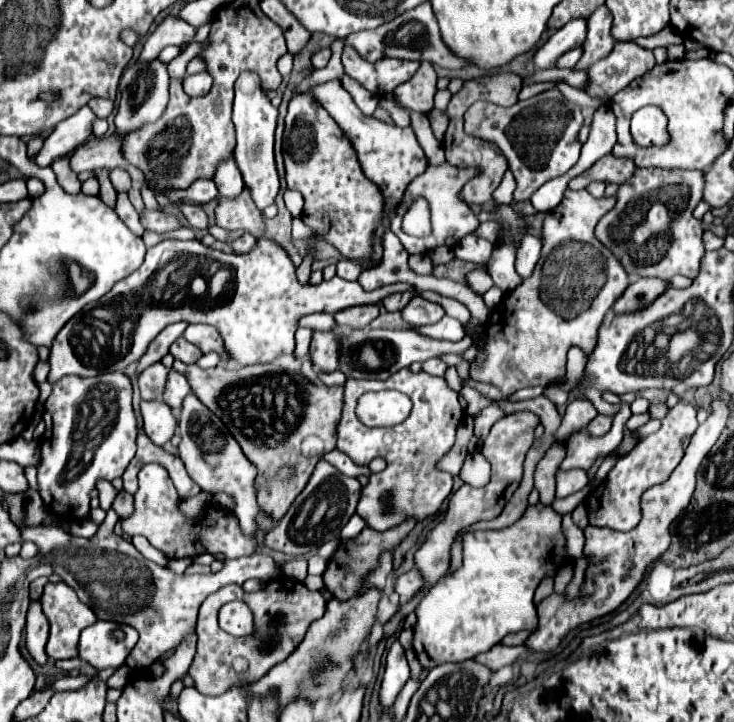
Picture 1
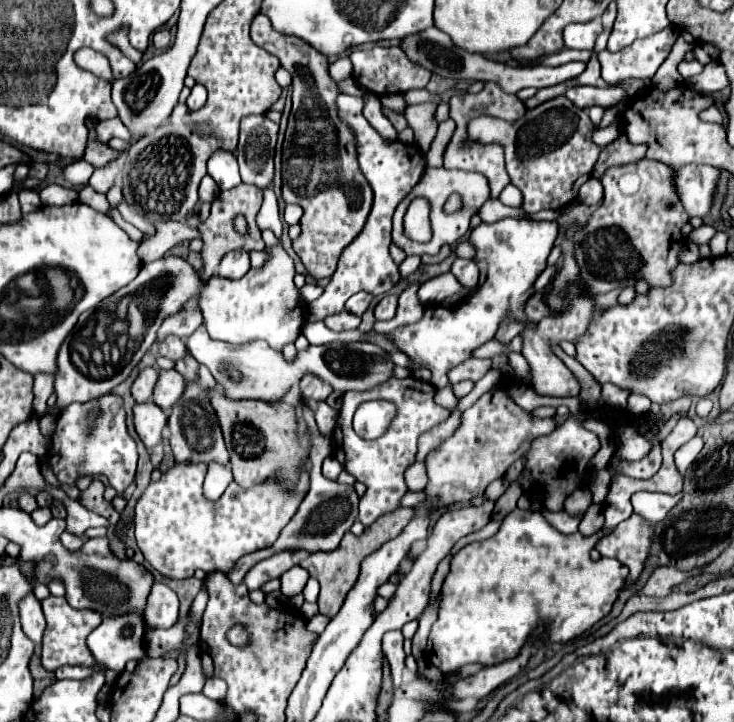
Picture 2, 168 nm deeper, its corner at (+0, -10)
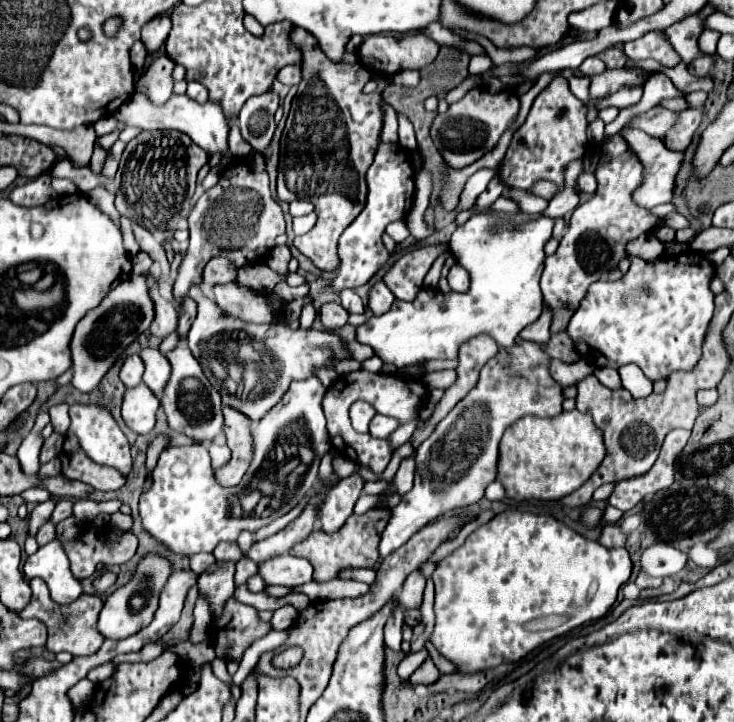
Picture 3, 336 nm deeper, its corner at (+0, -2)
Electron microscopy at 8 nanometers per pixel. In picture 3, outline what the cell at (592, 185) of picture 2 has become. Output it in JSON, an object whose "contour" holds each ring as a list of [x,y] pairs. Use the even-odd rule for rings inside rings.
{"contour":[[[583,173],[583,175],[579,175],[579,187],[581,187],[583,193],[595,193],[595,189],[597,189],[595,175],[591,175],[591,173]]]}

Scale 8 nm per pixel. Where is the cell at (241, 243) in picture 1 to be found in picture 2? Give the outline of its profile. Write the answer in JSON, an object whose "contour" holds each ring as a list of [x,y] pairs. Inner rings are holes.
{"contour":[[[231,251],[221,259],[217,275],[225,279],[241,279],[247,271],[249,271],[249,255],[245,251]]]}

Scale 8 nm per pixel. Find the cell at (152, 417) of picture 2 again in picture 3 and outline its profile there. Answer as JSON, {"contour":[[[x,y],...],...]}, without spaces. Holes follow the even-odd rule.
{"contour":[[[145,383],[125,391],[121,415],[131,431],[147,435],[155,427],[157,409],[159,409],[159,399],[149,391],[149,387],[145,387]]]}

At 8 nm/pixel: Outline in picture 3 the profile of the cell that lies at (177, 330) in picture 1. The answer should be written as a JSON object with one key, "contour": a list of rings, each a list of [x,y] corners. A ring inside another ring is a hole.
{"contour":[[[235,159],[221,175],[219,183],[205,191],[189,215],[189,249],[179,267],[173,287],[177,307],[187,297],[193,281],[199,283],[205,263],[215,255],[227,255],[237,265],[251,265],[275,247],[275,237],[285,233],[285,219],[279,203],[271,197],[267,173],[251,171],[251,163]]]}

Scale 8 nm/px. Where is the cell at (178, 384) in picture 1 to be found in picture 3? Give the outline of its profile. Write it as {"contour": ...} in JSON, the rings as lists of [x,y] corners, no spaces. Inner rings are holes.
{"contour":[[[143,349],[141,351],[141,359],[145,363],[145,375],[143,375],[143,383],[155,393],[155,397],[159,399],[163,395],[165,383],[169,381],[171,375],[171,367],[165,355],[161,355],[159,349]]]}

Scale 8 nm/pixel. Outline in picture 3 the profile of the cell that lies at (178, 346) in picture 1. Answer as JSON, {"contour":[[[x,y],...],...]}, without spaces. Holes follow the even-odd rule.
{"contour":[[[149,275],[147,279],[149,279],[149,295],[155,303],[155,319],[149,327],[149,331],[153,337],[165,339],[167,335],[171,335],[177,329],[177,311],[175,311],[175,305],[171,299],[163,299],[159,295],[157,279],[153,279],[153,275]]]}

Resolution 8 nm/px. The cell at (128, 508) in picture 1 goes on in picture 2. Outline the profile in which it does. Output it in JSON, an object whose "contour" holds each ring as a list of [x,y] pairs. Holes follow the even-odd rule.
{"contour":[[[95,479],[95,481],[89,485],[89,489],[85,489],[85,491],[79,495],[77,501],[79,501],[83,507],[87,507],[89,511],[93,511],[93,513],[103,515],[105,519],[109,519],[111,525],[117,525],[121,517],[119,517],[119,513],[113,509],[113,505],[103,499],[103,491],[105,491],[105,485],[103,485],[99,479]]]}

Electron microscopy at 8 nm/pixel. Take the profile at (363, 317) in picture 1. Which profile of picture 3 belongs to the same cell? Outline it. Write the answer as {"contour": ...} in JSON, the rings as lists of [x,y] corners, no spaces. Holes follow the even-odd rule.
{"contour":[[[325,303],[319,309],[319,319],[327,331],[335,331],[347,323],[349,313],[339,303]]]}

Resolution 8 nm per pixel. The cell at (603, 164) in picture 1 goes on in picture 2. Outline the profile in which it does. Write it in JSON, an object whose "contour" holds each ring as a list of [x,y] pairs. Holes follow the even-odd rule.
{"contour":[[[621,133],[615,141],[611,141],[607,147],[601,149],[601,155],[599,155],[599,161],[595,163],[595,169],[593,169],[593,177],[601,179],[603,171],[611,165],[621,165],[621,163],[633,163],[635,159],[643,159],[647,153],[647,145],[641,143],[641,145],[633,145],[629,143],[627,135]]]}

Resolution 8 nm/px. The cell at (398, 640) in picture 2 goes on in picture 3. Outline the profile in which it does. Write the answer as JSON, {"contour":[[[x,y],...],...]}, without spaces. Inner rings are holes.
{"contour":[[[395,609],[385,625],[385,645],[393,651],[401,651],[401,627],[403,627],[403,611]]]}

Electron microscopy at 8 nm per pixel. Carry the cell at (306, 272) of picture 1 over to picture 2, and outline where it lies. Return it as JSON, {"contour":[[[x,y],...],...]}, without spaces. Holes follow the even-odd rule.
{"contour":[[[261,13],[251,23],[251,39],[277,55],[293,75],[293,109],[283,141],[283,199],[287,201],[291,193],[301,195],[299,205],[305,211],[301,237],[293,241],[295,253],[315,279],[331,277],[343,247],[359,235],[373,203],[371,187],[359,169],[355,133],[337,113],[337,95],[341,91],[329,75],[327,57],[297,37],[273,31],[269,19]]]}

